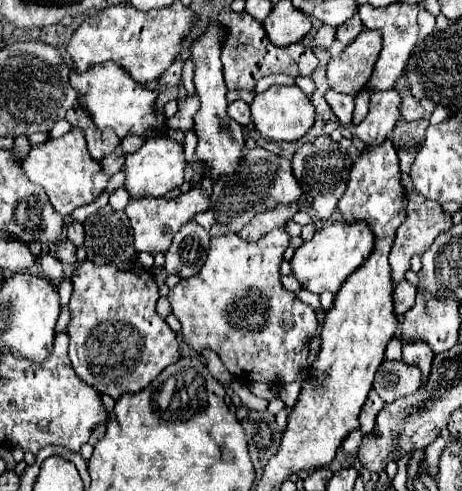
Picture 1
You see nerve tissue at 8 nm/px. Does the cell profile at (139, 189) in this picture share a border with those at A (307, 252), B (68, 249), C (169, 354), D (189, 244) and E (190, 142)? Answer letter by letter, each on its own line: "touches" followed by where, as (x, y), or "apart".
A: apart
B: apart
C: apart
D: apart
E: touches (184, 153)

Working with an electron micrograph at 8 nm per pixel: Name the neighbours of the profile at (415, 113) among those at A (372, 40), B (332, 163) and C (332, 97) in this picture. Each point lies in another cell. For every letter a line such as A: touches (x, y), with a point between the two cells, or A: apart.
A: apart
B: apart
C: apart

